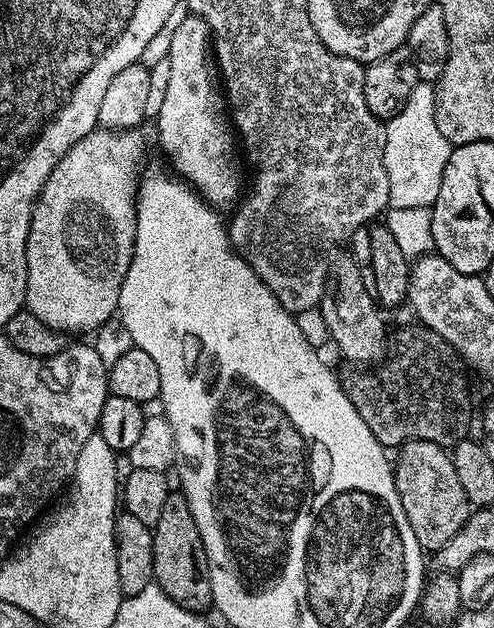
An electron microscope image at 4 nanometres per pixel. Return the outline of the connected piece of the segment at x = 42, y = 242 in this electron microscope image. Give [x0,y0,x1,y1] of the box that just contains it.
[25,127,144,335]

